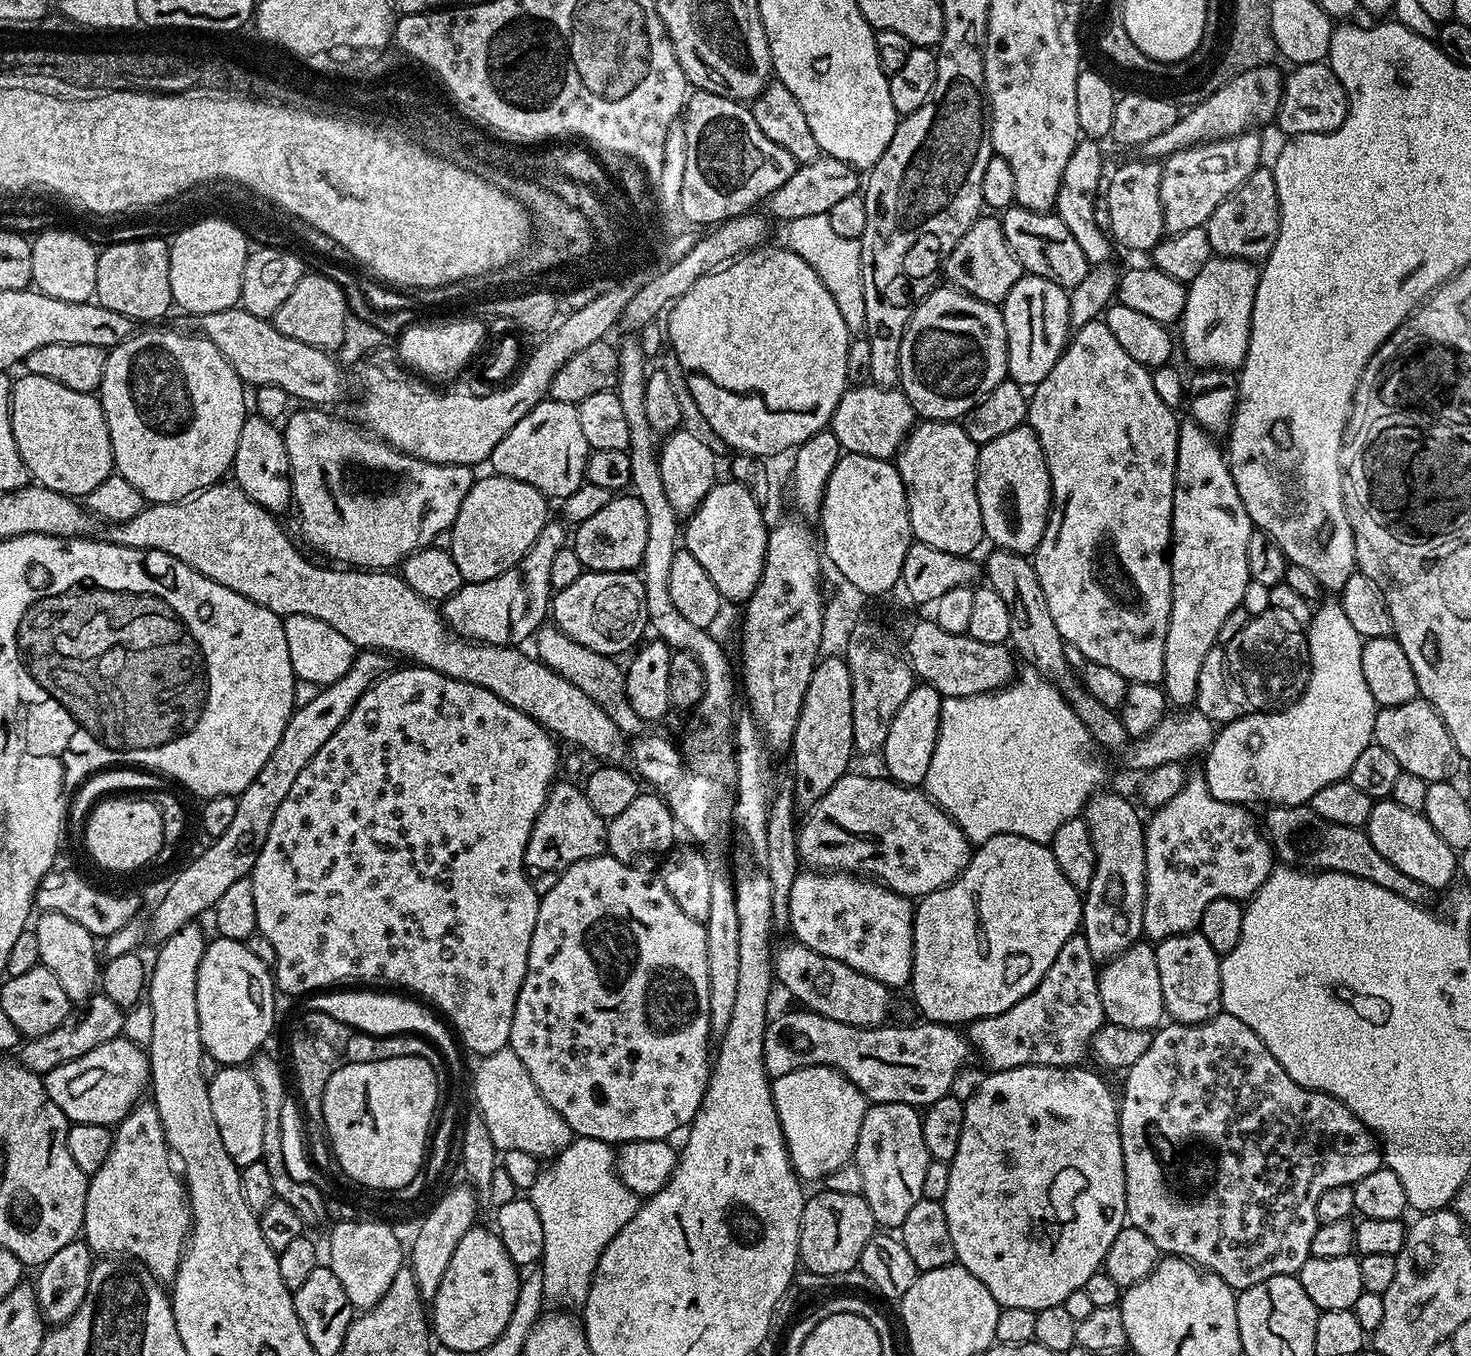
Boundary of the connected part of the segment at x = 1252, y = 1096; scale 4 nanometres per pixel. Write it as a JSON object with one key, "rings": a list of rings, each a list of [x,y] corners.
{"rings":[[[1221,1011],[1220,1015],[1212,1017],[1205,1024],[1178,1024],[1168,1022],[1163,1025],[1153,1035],[1150,1042],[1150,1050],[1146,1050],[1146,1054],[1142,1054],[1142,1058],[1138,1058],[1138,1062],[1134,1062],[1127,1069],[1128,1082],[1124,1088],[1124,1100],[1119,1101],[1118,1115],[1120,1117],[1120,1141],[1122,1142],[1122,1154],[1124,1155],[1124,1173],[1126,1174],[1126,1210],[1128,1211],[1126,1220],[1129,1225],[1138,1230],[1142,1230],[1142,1234],[1146,1234],[1146,1238],[1150,1238],[1150,1242],[1154,1242],[1154,1246],[1161,1253],[1170,1256],[1183,1256],[1185,1259],[1191,1260],[1201,1269],[1218,1274],[1218,1278],[1222,1278],[1234,1290],[1243,1290],[1254,1286],[1258,1282],[1262,1282],[1266,1278],[1274,1278],[1275,1276],[1296,1276],[1300,1268],[1306,1263],[1308,1257],[1312,1255],[1312,1239],[1318,1227],[1316,1223],[1316,1206],[1318,1198],[1322,1194],[1334,1186],[1342,1186],[1343,1184],[1357,1184],[1366,1174],[1374,1174],[1374,1170],[1378,1170],[1382,1166],[1382,1148],[1378,1143],[1377,1137],[1372,1130],[1360,1121],[1352,1111],[1345,1106],[1338,1098],[1334,1098],[1329,1092],[1320,1092],[1314,1088],[1303,1088],[1298,1082],[1294,1082],[1294,1078],[1290,1078],[1290,1074],[1286,1074],[1286,1070],[1282,1070],[1280,1060],[1274,1058],[1274,1054],[1270,1054],[1270,1050],[1262,1042],[1262,1038],[1258,1038],[1258,1034],[1254,1034],[1254,1030],[1250,1030],[1250,1026],[1246,1026],[1246,1022],[1242,1022],[1238,1018],[1234,1018],[1227,1011]]]}

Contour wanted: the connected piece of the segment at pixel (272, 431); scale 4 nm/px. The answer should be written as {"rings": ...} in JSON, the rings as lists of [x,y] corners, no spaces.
{"rings":[[[249,415],[242,426],[242,438],[238,438],[238,450],[231,471],[234,476],[236,472],[235,483],[255,504],[260,504],[267,512],[280,514],[288,503],[293,503],[294,495],[284,433],[276,427],[273,421]]]}

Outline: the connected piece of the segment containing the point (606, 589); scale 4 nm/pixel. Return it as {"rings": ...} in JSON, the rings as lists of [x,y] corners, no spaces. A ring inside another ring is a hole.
{"rings":[[[585,571],[571,586],[559,589],[550,601],[551,613],[566,635],[572,638],[572,644],[581,648],[589,648],[601,656],[615,657],[615,652],[628,648],[646,628],[648,611],[646,610],[646,594],[644,581],[635,571],[630,572],[589,572]]]}

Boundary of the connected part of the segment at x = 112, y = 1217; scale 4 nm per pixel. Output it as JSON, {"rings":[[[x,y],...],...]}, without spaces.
{"rings":[[[148,1102],[148,1104],[144,1106],[142,1104],[140,1107],[133,1109],[132,1112],[130,1112],[127,1116],[124,1117],[123,1120],[120,1121],[118,1127],[115,1129],[112,1150],[111,1153],[108,1155],[106,1162],[102,1165],[99,1171],[91,1173],[88,1182],[88,1193],[86,1194],[86,1206],[84,1207],[84,1227],[82,1229],[83,1237],[86,1239],[86,1243],[88,1247],[92,1249],[93,1253],[99,1254],[101,1257],[109,1256],[111,1254],[129,1254],[131,1257],[144,1261],[144,1263],[147,1264],[148,1268],[151,1269],[151,1271],[155,1273],[155,1275],[161,1281],[164,1282],[171,1281],[173,1277],[175,1277],[176,1267],[178,1266],[178,1262],[180,1261],[186,1243],[186,1237],[190,1231],[190,1213],[188,1210],[188,1205],[186,1203],[186,1189],[183,1183],[181,1183],[181,1181],[178,1179],[177,1173],[174,1171],[174,1168],[173,1168],[174,1173],[172,1173],[172,1168],[170,1165],[168,1165],[168,1160],[170,1161],[170,1153],[168,1150],[168,1145],[164,1143],[164,1131],[162,1130],[162,1126],[160,1125],[160,1115],[158,1114],[158,1110],[156,1109],[155,1103]]]}

